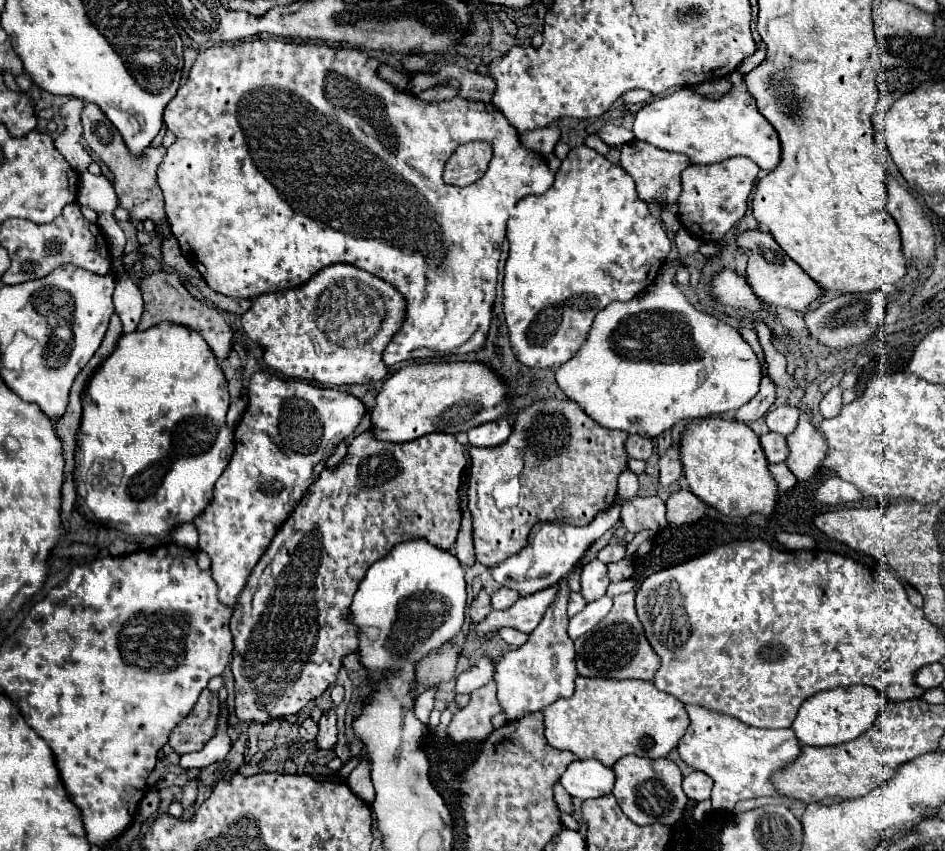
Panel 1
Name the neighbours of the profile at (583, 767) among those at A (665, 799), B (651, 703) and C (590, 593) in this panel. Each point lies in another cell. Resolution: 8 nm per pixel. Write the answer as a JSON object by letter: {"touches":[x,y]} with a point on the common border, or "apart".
{"A":{"touches":[614,779]},"B":{"touches":[595,759]},"C":"apart"}

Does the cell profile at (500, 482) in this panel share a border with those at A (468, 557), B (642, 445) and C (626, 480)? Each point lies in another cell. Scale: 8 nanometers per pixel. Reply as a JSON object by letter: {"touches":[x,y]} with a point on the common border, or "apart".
{"A":{"touches":[472,534]},"B":{"touches":[625,448]},"C":{"touches":[617,482]}}

